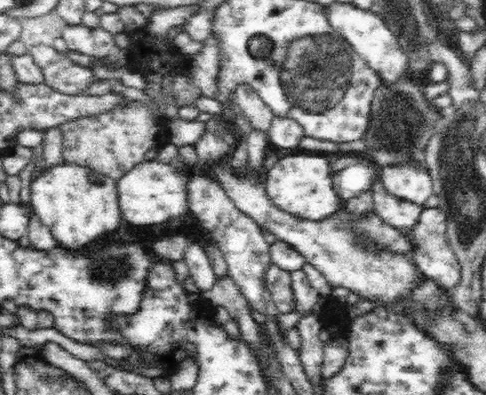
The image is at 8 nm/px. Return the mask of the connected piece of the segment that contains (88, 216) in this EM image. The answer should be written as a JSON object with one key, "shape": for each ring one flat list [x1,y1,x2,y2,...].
{"shape":[[59,162,44,166,30,182,30,203,56,241,68,249,83,249,95,243,96,237,115,232,122,219,118,202,117,180,89,166]]}

